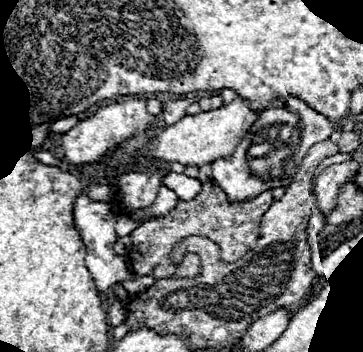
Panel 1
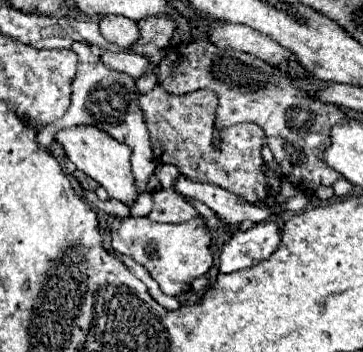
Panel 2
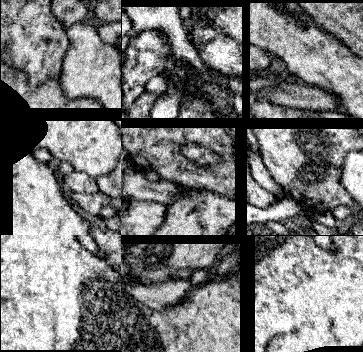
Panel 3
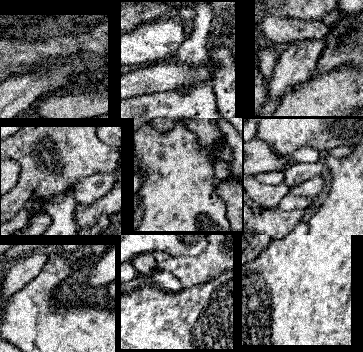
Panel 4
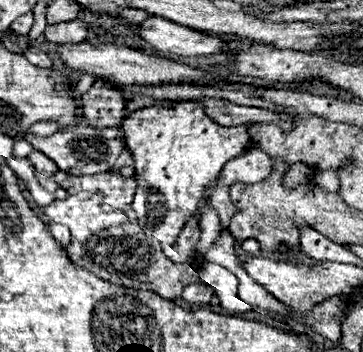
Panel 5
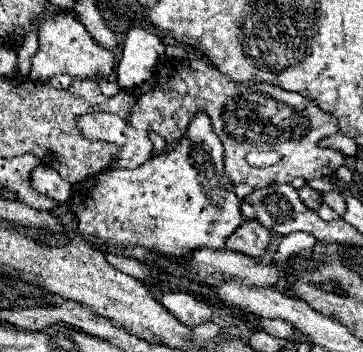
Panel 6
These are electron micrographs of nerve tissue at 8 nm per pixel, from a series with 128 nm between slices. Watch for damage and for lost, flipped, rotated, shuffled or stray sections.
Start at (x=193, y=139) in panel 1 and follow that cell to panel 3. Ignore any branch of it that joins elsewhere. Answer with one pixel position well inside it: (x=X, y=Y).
(x=93, y=144)

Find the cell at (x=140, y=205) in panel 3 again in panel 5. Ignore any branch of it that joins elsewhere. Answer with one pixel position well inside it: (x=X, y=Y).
(x=125, y=248)

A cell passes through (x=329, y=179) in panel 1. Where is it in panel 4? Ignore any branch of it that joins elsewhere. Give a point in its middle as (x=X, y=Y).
(x=283, y=31)

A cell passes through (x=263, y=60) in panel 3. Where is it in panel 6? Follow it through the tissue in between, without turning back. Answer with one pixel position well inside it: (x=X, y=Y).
(x=192, y=311)

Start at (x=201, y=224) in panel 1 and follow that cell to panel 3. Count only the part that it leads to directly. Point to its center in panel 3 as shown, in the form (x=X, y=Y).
(x=158, y=150)

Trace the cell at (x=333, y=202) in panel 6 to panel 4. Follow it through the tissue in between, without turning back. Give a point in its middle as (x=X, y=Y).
(x=309, y=188)

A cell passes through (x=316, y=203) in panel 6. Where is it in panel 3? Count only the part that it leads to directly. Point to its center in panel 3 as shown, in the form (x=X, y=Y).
(x=77, y=182)

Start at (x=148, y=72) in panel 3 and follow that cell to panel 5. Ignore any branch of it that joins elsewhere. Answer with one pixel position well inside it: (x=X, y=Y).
(x=103, y=107)

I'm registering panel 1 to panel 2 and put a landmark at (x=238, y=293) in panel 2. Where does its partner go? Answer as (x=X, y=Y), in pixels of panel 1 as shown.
(x=52, y=192)

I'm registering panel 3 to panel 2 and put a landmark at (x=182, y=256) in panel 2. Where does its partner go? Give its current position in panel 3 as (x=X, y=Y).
(x=182, y=262)

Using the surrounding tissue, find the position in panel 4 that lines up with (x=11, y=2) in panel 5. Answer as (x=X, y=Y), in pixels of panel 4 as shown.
(x=352, y=1)

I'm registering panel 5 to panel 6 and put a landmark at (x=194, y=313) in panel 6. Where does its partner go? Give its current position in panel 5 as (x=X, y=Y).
(x=140, y=34)

